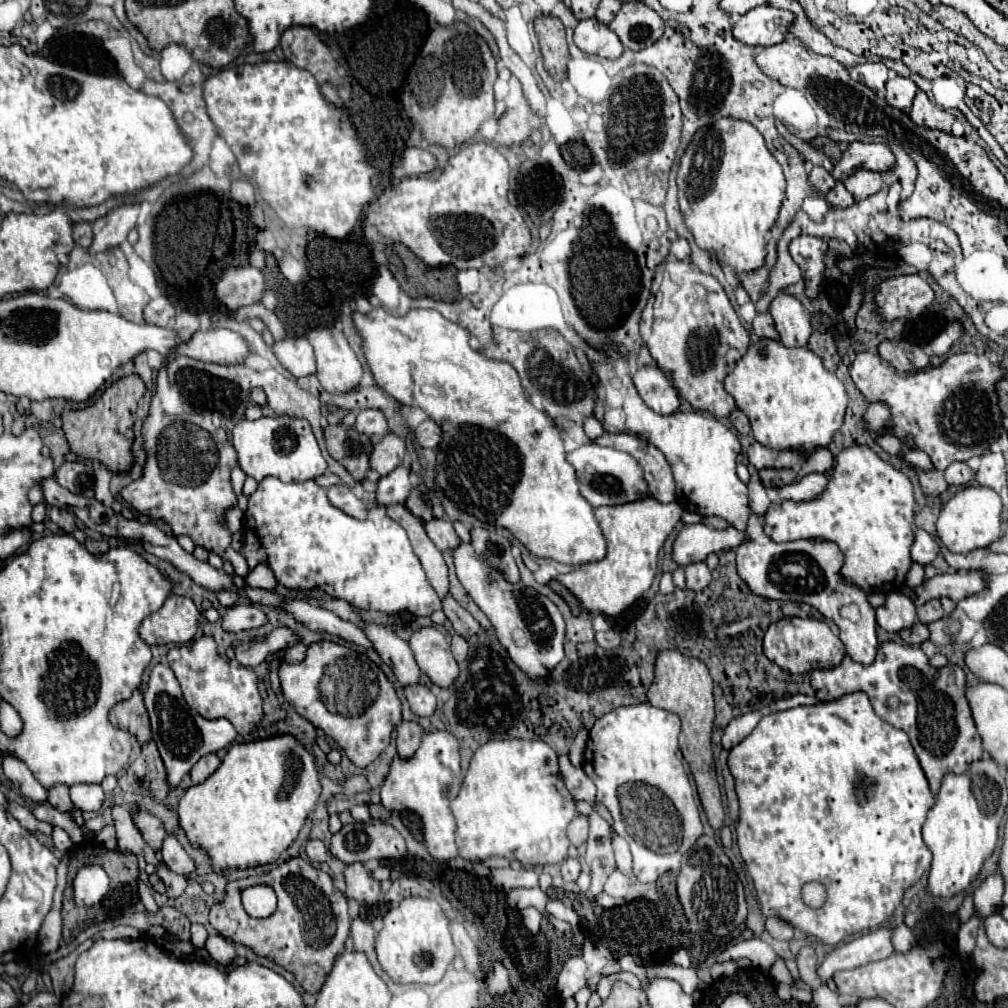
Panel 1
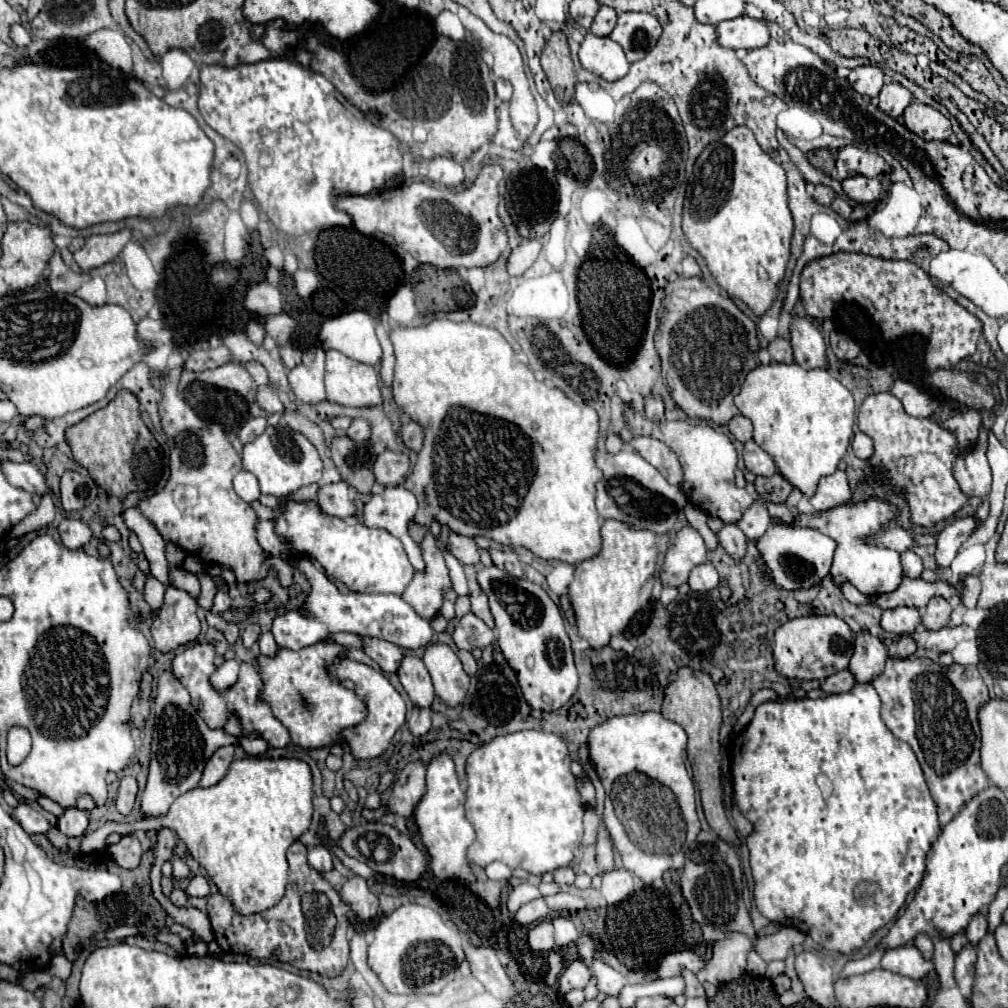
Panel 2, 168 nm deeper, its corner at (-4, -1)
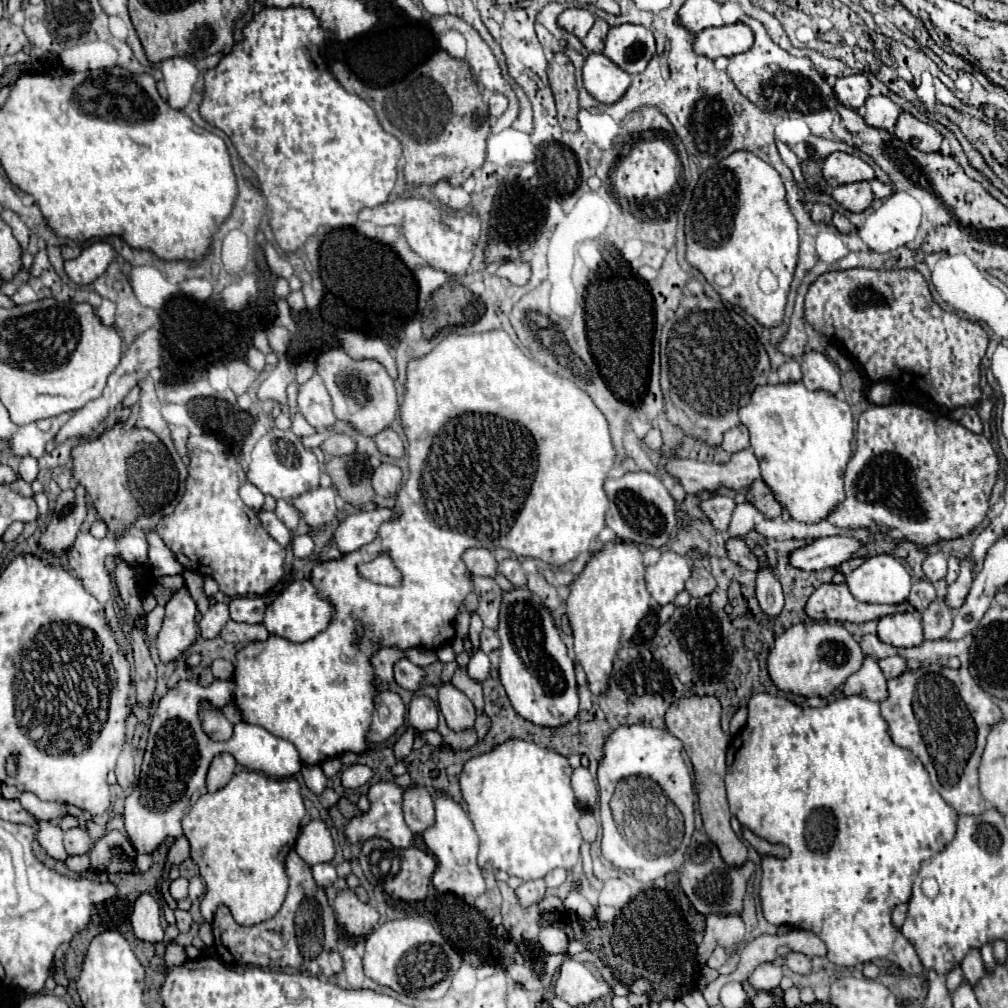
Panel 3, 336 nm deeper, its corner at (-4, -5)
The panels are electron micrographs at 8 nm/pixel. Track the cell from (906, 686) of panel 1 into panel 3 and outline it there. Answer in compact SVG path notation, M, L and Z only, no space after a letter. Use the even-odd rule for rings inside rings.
M922 666L918 670L906 670L896 678L888 680L888 698L880 702L882 718L888 724L890 738L910 750L928 770L932 786L958 814L980 814L988 808L988 802L978 790L978 764L986 744L990 726L1002 718L1000 708L992 702L992 696L984 692L966 668L944 668L944 666Z

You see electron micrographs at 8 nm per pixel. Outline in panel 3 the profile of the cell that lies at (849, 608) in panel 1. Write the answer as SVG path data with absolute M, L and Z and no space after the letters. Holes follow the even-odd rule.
M866 656L862 668L858 672L854 672L852 676L848 676L842 692L848 696L858 694L858 696L864 696L874 702L884 700L884 696L888 694L886 692L886 678L878 666L878 660L872 656Z

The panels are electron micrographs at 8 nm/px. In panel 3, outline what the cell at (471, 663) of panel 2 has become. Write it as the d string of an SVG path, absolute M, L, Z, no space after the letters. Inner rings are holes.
M456 668L454 676L452 676L452 684L456 684L474 702L476 710L482 712L482 706L484 706L484 700L482 700L482 682L470 678L466 668Z

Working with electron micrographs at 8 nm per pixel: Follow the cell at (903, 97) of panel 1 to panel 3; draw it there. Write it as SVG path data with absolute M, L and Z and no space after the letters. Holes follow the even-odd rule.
M884 94L870 96L864 106L866 106L864 120L868 120L868 124L872 124L876 128L884 128L888 132L894 130L896 120L898 120L898 116L902 112L902 108Z

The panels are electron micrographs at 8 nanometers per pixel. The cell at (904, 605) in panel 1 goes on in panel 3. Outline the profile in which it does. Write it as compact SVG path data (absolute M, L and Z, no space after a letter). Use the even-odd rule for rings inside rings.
M918 612L890 614L878 620L878 636L886 644L906 648L920 644L922 638L922 620Z

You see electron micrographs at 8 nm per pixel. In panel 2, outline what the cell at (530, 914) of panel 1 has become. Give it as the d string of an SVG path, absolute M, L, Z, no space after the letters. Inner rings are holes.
M544 920L530 928L528 942L532 950L552 950L554 948L554 926L550 920Z

